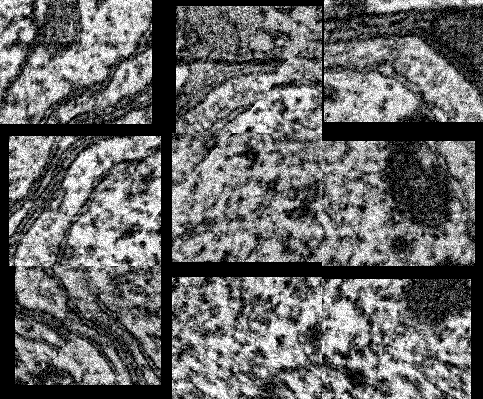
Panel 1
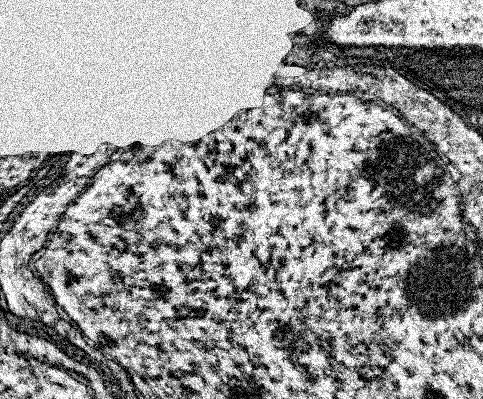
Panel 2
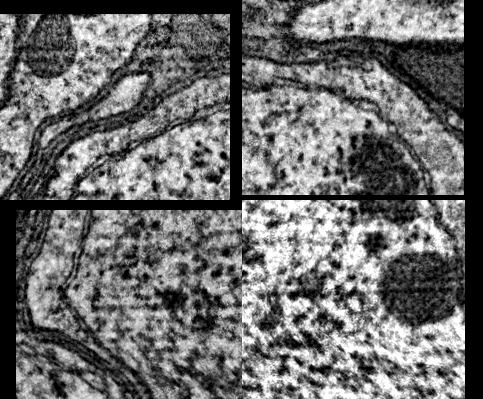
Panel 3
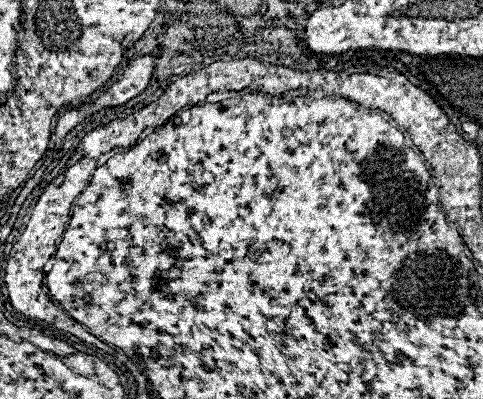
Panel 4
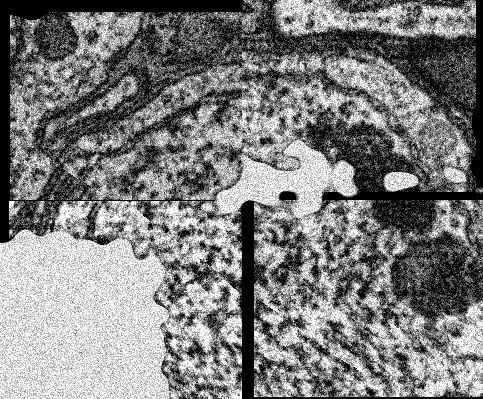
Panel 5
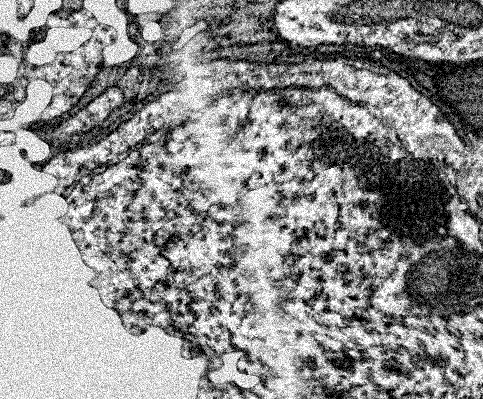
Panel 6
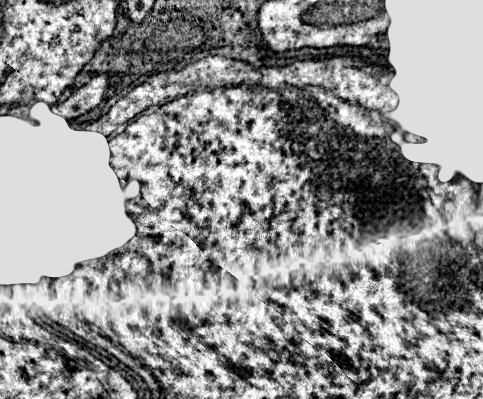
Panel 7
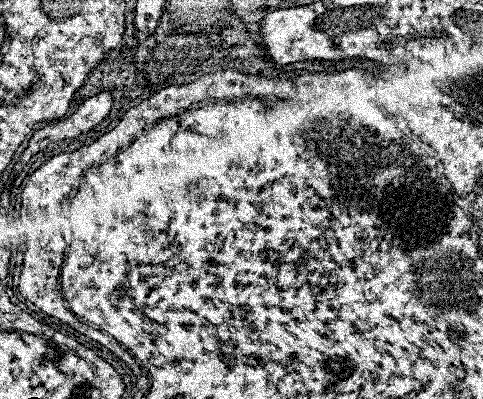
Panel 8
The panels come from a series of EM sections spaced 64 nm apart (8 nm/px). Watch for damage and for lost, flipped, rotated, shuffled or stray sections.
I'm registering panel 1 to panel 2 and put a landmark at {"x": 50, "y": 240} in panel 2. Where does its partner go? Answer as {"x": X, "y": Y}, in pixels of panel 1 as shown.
{"x": 57, "y": 262}

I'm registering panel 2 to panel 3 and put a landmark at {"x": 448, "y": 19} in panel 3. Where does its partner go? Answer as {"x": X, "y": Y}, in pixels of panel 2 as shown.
{"x": 462, "y": 28}

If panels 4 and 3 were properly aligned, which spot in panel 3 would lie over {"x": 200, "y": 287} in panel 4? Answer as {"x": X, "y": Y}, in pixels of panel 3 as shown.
{"x": 211, "y": 302}

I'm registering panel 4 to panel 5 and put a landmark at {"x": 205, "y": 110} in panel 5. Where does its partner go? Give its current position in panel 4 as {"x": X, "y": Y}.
{"x": 208, "y": 108}

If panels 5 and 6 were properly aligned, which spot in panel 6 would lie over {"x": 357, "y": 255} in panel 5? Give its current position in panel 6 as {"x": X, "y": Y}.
{"x": 365, "y": 263}

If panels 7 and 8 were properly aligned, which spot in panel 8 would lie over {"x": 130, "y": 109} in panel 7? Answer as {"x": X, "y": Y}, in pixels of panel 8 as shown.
{"x": 141, "y": 120}

